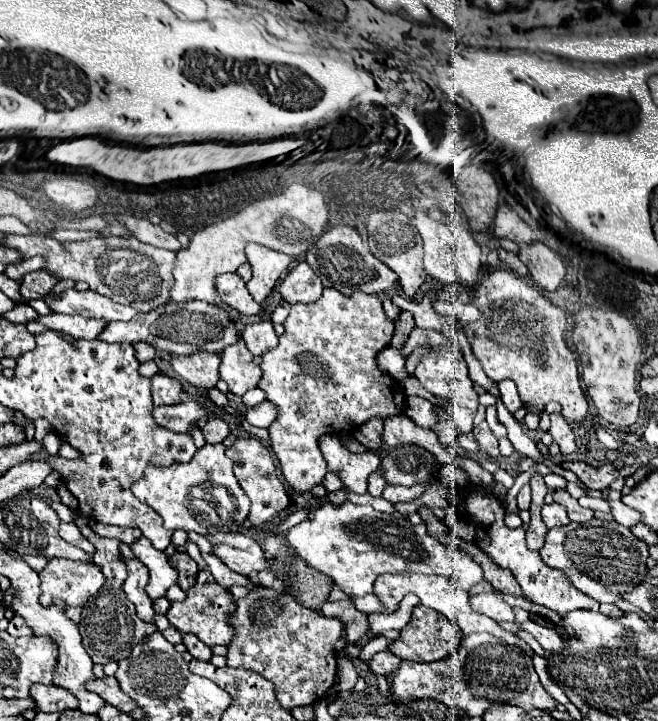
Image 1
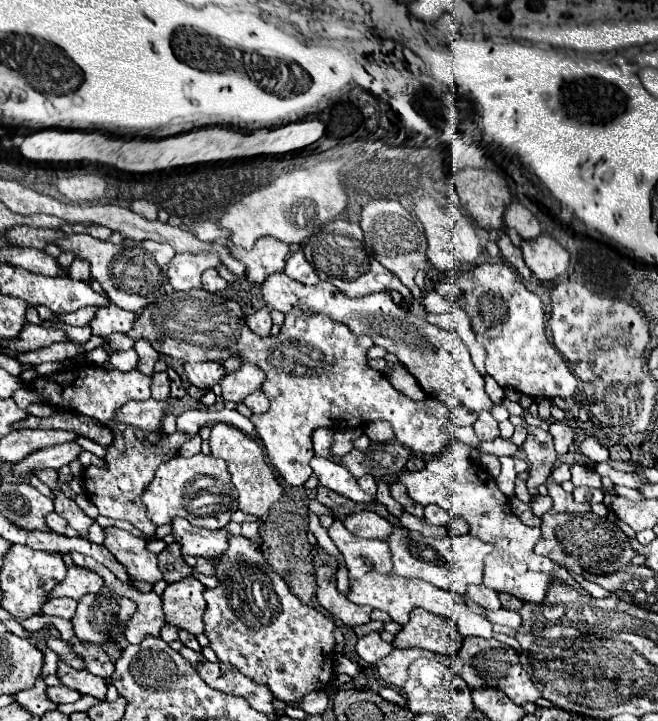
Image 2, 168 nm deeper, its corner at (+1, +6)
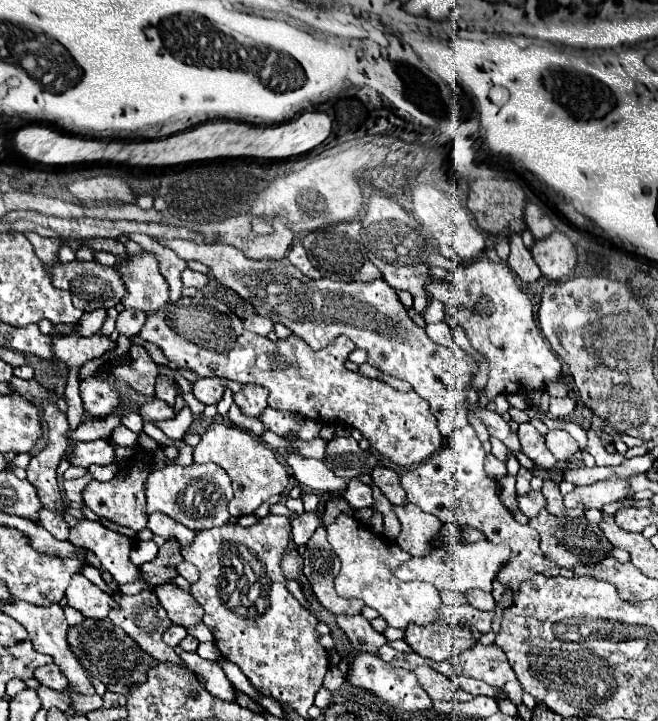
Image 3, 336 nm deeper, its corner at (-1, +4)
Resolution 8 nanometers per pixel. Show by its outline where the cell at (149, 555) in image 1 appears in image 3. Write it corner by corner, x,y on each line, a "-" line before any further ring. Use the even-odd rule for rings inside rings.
80,519
70,527
70,543
76,547
86,547
96,553
102,569
108,571
116,583
132,583
138,579
138,567
130,563
130,539
126,535
108,531
98,521

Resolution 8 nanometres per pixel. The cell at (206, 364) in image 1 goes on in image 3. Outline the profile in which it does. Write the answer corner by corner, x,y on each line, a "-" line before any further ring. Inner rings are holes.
206,377
206,379
198,379
194,383
194,397
198,401
202,401
204,405
216,405
222,399
222,393
224,393
222,379

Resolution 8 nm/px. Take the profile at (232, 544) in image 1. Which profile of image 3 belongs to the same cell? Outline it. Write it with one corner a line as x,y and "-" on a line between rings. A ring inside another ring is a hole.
152,513
148,517
148,525
146,525
154,535
160,535
164,539
180,539
180,545
190,545
194,541
194,531
184,527
182,523
176,523
174,519
162,515
162,513

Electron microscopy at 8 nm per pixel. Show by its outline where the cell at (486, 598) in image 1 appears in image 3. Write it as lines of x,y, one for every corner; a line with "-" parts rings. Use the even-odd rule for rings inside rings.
472,589
472,591
464,593
464,597
466,597
468,605
472,605
474,609
480,609
480,611
494,611
494,607
496,607
492,595
484,593
480,589

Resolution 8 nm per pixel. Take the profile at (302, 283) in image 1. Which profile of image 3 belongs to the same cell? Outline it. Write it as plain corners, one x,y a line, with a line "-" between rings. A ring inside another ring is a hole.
300,241
290,249
288,259
290,259
292,265
296,265
296,267
298,267
304,275
308,275
310,279
320,279
320,277
322,277
322,275
318,273
318,269
310,263
310,259
308,259
308,255
306,255
306,251
304,251
304,245
302,245

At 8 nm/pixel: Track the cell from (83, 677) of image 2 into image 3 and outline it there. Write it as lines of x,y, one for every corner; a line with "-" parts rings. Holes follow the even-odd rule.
48,663
48,665
42,665
34,671
34,679
44,685
44,687
50,687
50,689
56,689
56,691
64,691
66,689
66,677
58,671
58,667
54,667
54,663

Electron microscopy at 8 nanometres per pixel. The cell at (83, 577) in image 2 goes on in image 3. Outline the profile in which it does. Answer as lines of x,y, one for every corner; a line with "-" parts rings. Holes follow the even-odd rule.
82,573
74,575
70,587
66,589
68,605
78,609
84,617
92,619
106,619
112,609
118,609
116,601
92,585

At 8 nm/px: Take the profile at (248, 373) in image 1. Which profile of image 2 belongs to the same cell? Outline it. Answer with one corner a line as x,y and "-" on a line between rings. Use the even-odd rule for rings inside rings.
242,363
242,367
238,371
226,373
224,379
220,381
222,397
224,397
224,401
240,403
246,395
258,391
260,385
264,383
264,379
266,379
266,375
262,369
258,369
258,365

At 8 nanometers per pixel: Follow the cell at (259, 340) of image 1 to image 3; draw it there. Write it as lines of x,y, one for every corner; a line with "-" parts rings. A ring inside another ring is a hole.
252,315
244,321
244,329
246,331
252,331
252,333
258,333
258,335
268,335
274,331
274,323
266,317
260,317
260,315

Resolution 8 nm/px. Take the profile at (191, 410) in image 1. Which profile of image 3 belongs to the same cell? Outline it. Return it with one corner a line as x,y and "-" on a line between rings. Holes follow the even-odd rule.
108,415
106,419
92,419
84,421
78,429
68,431
68,437
74,441
94,441
94,439
106,439
114,427
120,425
118,415

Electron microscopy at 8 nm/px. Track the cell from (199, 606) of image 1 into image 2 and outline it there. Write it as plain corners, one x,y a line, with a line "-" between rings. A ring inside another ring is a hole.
194,575
168,585
162,595
166,621
178,629
190,631
192,635
204,633
204,591
206,587

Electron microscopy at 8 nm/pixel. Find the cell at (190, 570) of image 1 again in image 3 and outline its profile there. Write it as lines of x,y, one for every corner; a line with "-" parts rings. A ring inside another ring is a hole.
168,539
160,549
154,561
144,563
138,567
142,581
146,581
148,585
156,587
162,583
172,581
178,573
176,573
176,565
182,561
180,555
180,543
178,539

